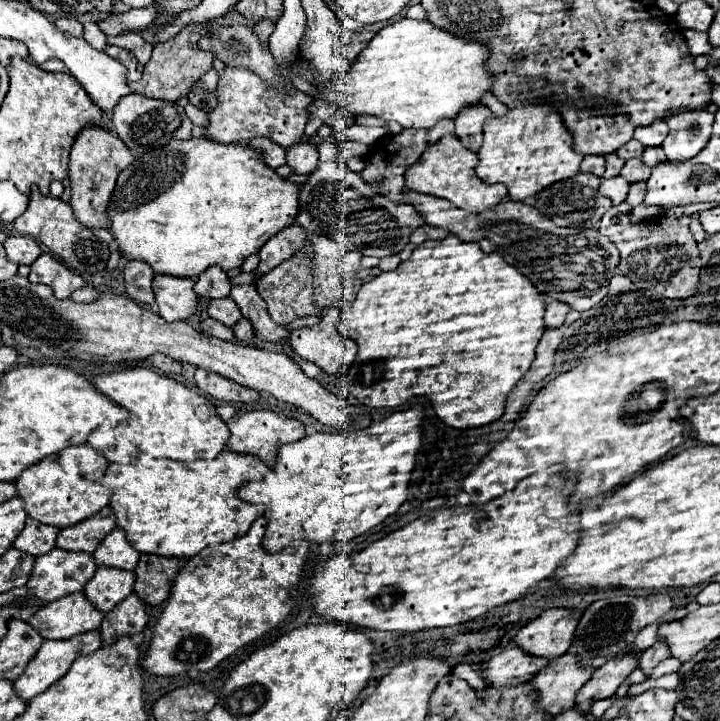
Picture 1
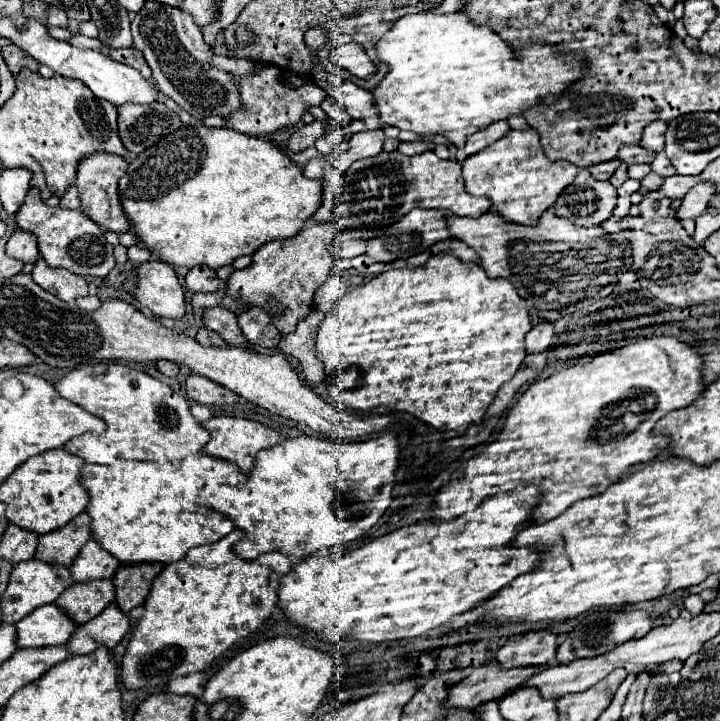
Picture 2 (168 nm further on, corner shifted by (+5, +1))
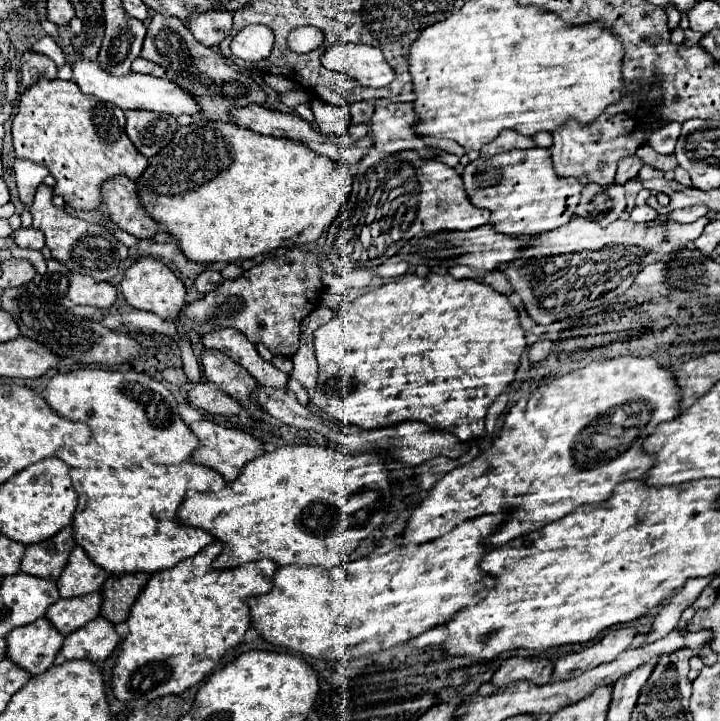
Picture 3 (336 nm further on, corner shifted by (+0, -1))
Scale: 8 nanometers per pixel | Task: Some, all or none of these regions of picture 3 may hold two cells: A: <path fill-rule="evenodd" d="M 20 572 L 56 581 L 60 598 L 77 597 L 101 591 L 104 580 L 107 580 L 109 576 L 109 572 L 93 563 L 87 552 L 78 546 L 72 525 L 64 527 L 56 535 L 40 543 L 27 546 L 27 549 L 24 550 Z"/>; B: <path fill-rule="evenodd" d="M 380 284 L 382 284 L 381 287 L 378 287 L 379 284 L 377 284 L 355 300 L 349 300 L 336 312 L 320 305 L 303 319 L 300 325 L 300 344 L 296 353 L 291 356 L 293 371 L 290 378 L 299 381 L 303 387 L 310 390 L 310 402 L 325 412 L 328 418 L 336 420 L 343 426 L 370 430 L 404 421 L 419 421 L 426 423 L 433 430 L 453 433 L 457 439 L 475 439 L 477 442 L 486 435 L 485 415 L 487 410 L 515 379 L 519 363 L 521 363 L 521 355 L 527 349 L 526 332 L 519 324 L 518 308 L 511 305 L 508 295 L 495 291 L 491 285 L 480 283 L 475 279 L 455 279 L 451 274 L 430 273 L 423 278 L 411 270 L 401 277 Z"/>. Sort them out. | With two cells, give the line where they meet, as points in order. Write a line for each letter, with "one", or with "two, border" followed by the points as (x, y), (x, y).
A: two, border (77, 546), (70, 551), (68, 560), (60, 572), (57, 581)
B: two, border (334, 312), (326, 322), (313, 332), (313, 349), (318, 371), (316, 385), (312, 391)

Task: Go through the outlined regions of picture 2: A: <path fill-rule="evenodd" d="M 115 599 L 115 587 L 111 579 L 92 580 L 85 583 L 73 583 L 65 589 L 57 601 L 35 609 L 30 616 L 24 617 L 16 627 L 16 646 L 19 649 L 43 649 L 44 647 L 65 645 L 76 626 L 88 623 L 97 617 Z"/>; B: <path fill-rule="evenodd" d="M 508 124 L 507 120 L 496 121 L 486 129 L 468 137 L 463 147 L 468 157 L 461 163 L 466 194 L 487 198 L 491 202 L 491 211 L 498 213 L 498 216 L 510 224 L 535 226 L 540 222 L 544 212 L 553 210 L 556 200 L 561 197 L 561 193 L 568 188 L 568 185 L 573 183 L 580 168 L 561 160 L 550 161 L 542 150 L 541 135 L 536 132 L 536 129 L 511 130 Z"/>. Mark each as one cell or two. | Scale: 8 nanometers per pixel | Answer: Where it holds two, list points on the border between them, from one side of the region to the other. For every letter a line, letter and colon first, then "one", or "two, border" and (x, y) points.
A: two, border (54, 602), (65, 614), (75, 626)
B: two, border (510, 129), (504, 136), (492, 144), (488, 144), (468, 156)

